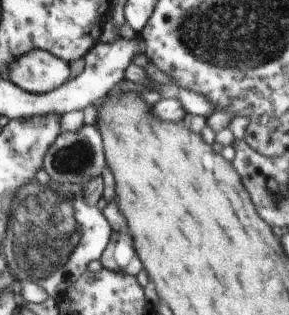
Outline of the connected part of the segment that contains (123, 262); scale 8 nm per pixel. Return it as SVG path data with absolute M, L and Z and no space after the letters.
M114 198L106 204L102 213L113 228L113 236L98 258L102 268L110 271L121 270L121 272L125 270L127 274L137 274L136 252L132 246L126 220L119 212Z

